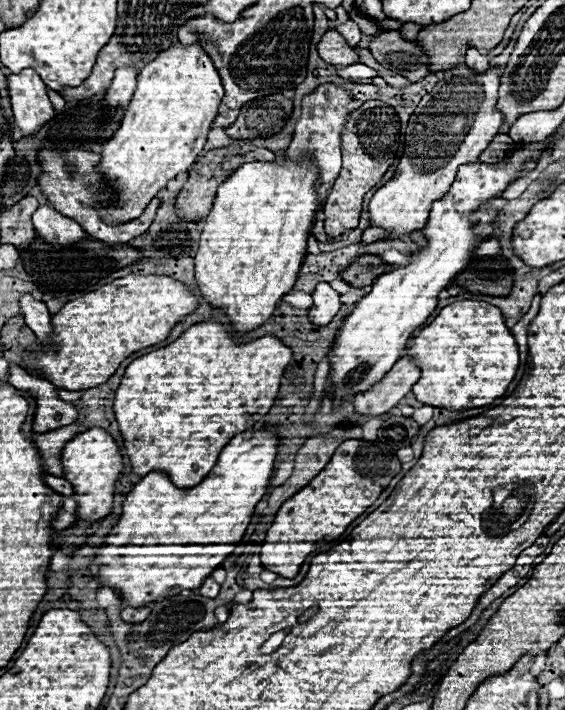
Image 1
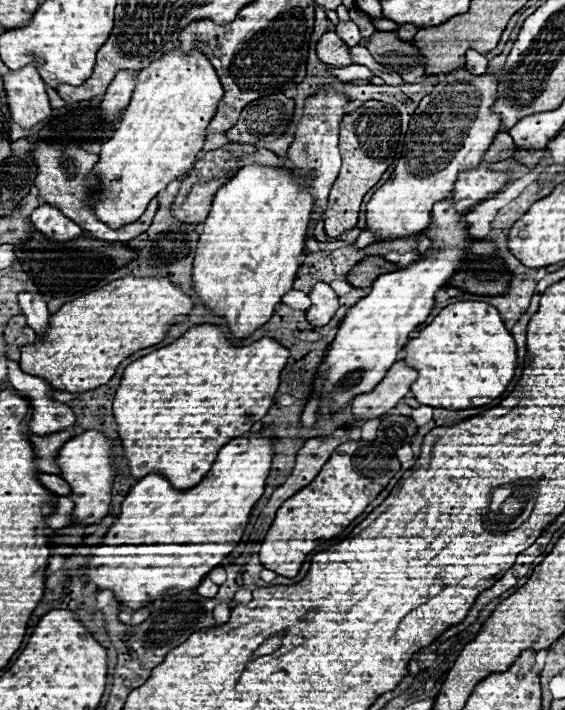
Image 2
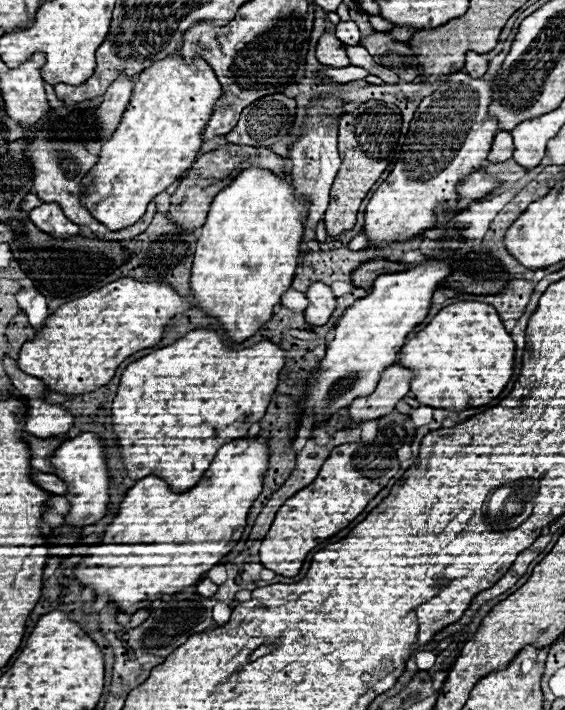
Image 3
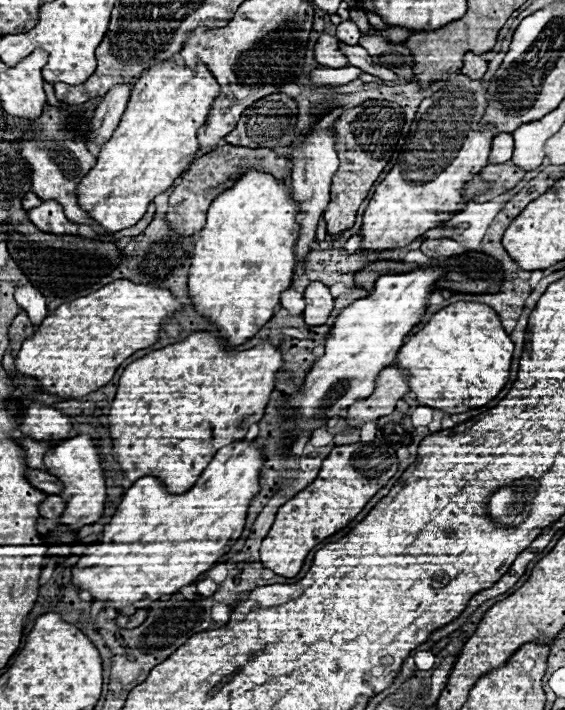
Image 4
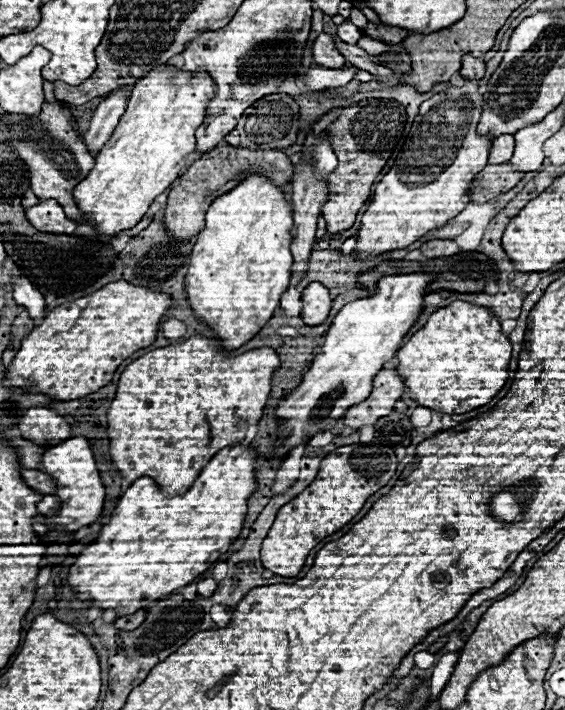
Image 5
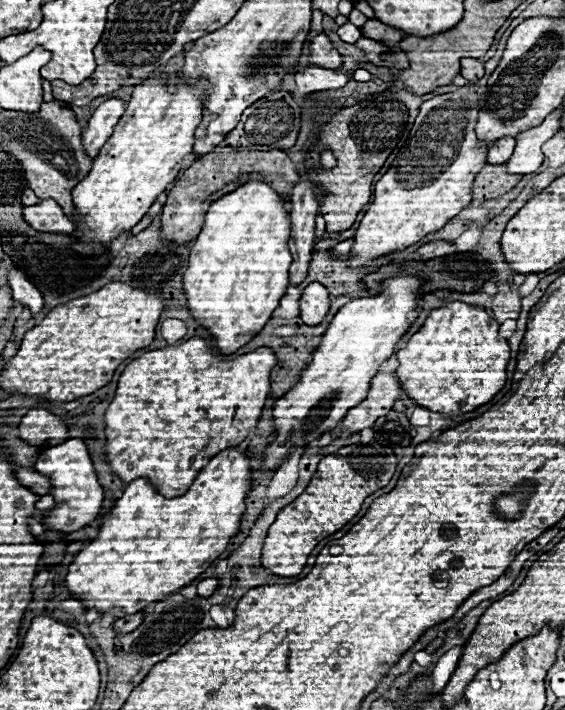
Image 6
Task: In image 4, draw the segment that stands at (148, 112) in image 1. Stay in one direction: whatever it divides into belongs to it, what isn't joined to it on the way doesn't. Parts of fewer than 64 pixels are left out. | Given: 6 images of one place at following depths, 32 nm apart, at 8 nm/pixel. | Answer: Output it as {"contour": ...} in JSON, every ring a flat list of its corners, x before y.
{"contour":[[164,60,148,68,138,82,134,82,130,102,120,120,120,126,112,138,102,146,96,166,84,176,78,186,80,208,84,208,98,224,104,224,106,232,118,232,120,228,130,228,144,214,154,196,166,192,176,178,180,178,192,164,198,152,198,130,206,124,212,102,218,98,220,86,206,64,196,64,194,68,180,66,172,60]]}

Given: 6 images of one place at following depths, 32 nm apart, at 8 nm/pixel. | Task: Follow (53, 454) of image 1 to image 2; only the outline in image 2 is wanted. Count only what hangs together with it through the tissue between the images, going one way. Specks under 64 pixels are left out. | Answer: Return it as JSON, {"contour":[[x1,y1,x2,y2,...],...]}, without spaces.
{"contour":[[70,426,66,430,60,430,60,432,54,432,54,434,48,434,48,436,36,436,32,434,30,440,32,440,32,446,36,448,36,456,42,460,38,462,38,468,40,472,48,472,48,474,56,474,60,476,60,468,56,464,56,458,58,458,58,450,62,448,62,444,70,438,76,436,78,426]]}

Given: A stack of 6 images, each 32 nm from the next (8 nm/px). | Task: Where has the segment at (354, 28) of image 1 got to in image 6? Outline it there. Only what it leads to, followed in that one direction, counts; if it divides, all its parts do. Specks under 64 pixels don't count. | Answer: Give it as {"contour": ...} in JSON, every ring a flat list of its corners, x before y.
{"contour":[[346,22,346,24,342,24,342,26,338,28,338,36,340,36,344,42,348,42,348,44,356,44,356,40,362,38,362,32,360,32,358,26]]}

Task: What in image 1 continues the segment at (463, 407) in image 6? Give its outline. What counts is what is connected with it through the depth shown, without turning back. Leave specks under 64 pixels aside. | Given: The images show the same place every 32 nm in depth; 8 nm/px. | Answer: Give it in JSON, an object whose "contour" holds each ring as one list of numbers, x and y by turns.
{"contour":[[460,300,444,306,442,312,426,326,404,350,422,370,412,392,418,402,446,408,468,410,492,404,504,396,518,370,518,344,504,324,500,308,480,300]]}

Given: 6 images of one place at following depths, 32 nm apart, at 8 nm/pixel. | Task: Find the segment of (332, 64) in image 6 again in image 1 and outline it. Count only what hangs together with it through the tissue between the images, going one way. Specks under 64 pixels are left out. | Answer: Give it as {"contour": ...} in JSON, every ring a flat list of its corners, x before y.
{"contour":[[328,30,320,44,318,44,318,54,324,62,334,64,334,66,350,66,358,62,358,52,354,46,350,46,336,30]]}

